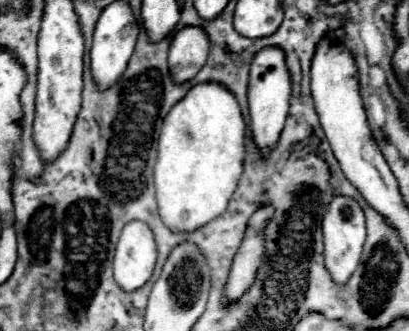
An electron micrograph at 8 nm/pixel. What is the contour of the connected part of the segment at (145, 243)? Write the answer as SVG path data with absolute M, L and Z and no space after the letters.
M129 221L119 237L113 273L125 291L135 291L147 283L157 259L157 245L151 227L145 221Z

